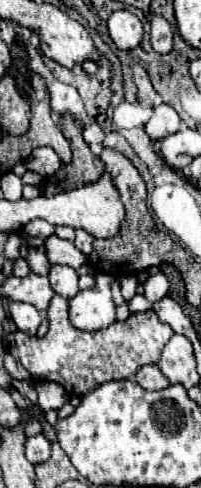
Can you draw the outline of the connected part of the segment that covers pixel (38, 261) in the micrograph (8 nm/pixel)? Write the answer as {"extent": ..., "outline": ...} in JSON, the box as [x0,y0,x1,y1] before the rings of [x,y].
{"extent":[27,249,51,275],"outline":[[[41,249],[29,251],[29,255],[27,255],[27,263],[29,263],[31,271],[37,273],[37,275],[47,275],[47,273],[49,273],[49,267],[51,267],[49,259],[45,257],[45,253],[43,253]]]}

